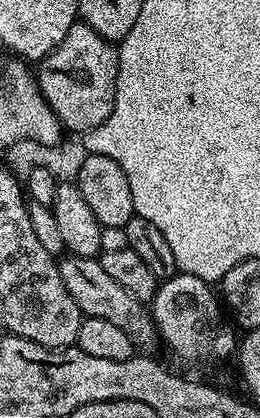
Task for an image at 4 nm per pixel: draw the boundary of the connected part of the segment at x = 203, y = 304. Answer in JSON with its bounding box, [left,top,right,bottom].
[149,272,236,362]

